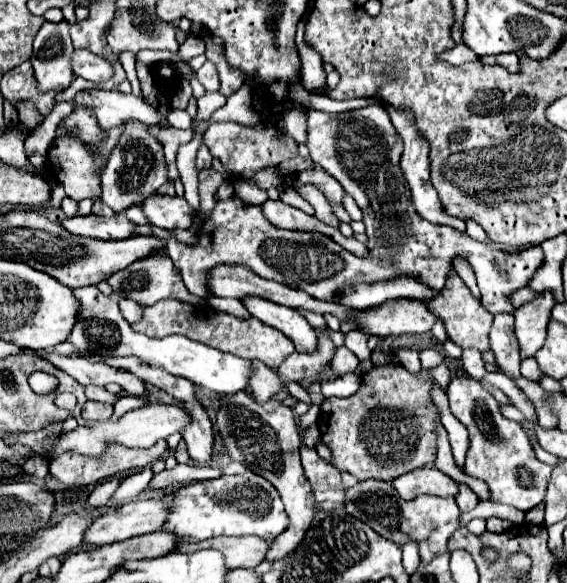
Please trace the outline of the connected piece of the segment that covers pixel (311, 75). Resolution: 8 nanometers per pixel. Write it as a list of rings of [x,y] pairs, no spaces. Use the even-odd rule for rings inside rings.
[[[298,23],[296,31],[296,45],[302,61],[302,85],[306,91],[320,91],[326,89],[326,79],[324,79],[324,69],[322,69],[322,59],[318,51],[314,51],[306,39],[304,39],[304,23]]]

